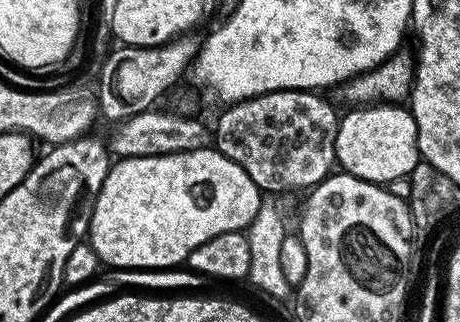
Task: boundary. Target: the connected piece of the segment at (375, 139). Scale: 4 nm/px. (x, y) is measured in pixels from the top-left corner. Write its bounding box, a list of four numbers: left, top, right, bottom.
[336,103,421,186]

